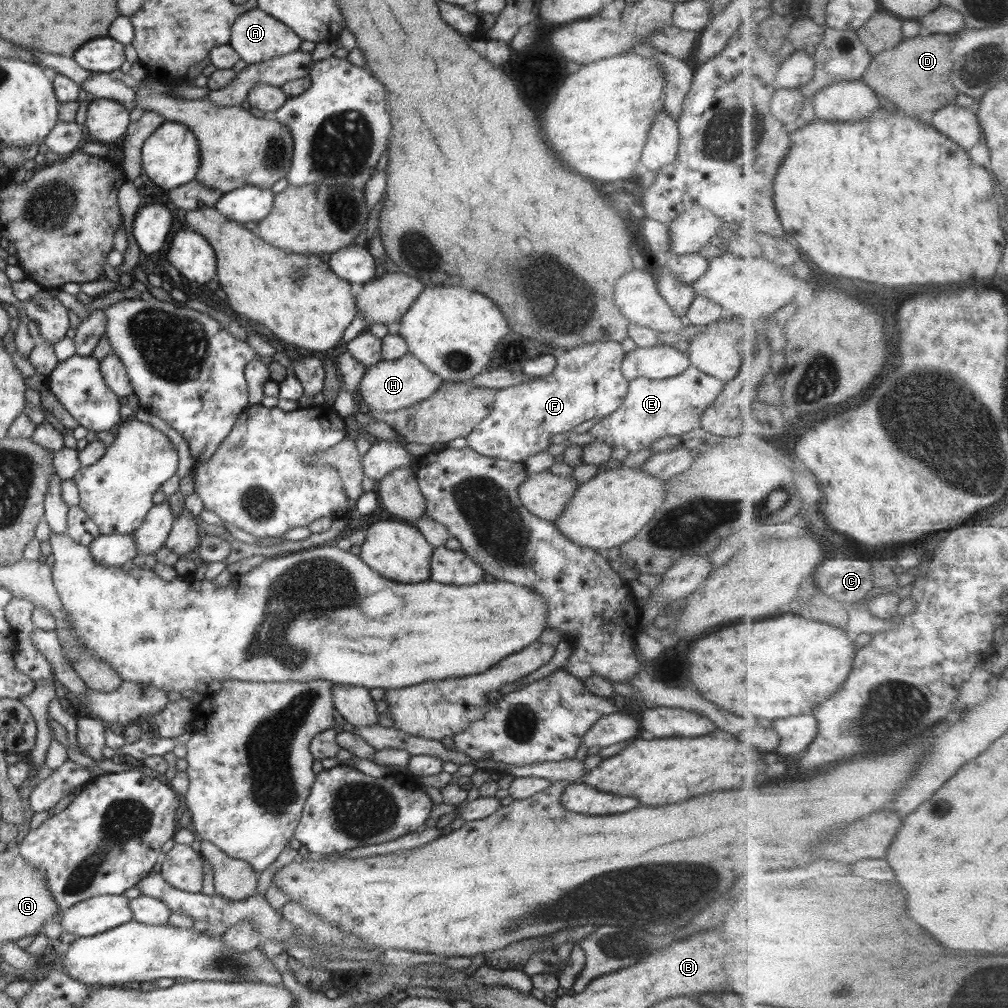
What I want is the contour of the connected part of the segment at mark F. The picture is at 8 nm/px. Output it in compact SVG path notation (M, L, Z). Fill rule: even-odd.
M614 341L583 344L574 348L558 350L556 367L552 373L535 377L530 381L498 390L494 395L492 412L474 427L466 436L467 446L474 452L490 458L500 458L508 462L526 460L529 456L544 452L550 446L554 434L569 432L586 420L599 416L610 416L624 402L628 393L629 380L622 373L622 362L626 352L622 344Z

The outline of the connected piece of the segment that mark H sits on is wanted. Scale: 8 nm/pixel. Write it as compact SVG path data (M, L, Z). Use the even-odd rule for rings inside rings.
M408 354L400 360L384 360L368 367L359 385L358 397L364 399L365 406L376 412L396 412L400 408L408 408L434 395L444 380L426 368L418 358Z

